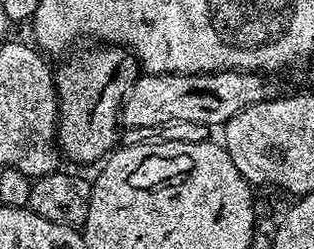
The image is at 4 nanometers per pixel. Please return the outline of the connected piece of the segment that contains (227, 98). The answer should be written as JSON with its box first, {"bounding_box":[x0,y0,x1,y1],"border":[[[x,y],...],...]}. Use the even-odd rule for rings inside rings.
{"bounding_box":[121,70,267,128],"border":[[[215,70],[211,74],[142,73],[121,106],[121,122],[128,128],[172,126],[174,122],[221,128],[245,106],[267,98],[260,73],[247,70]]]}

